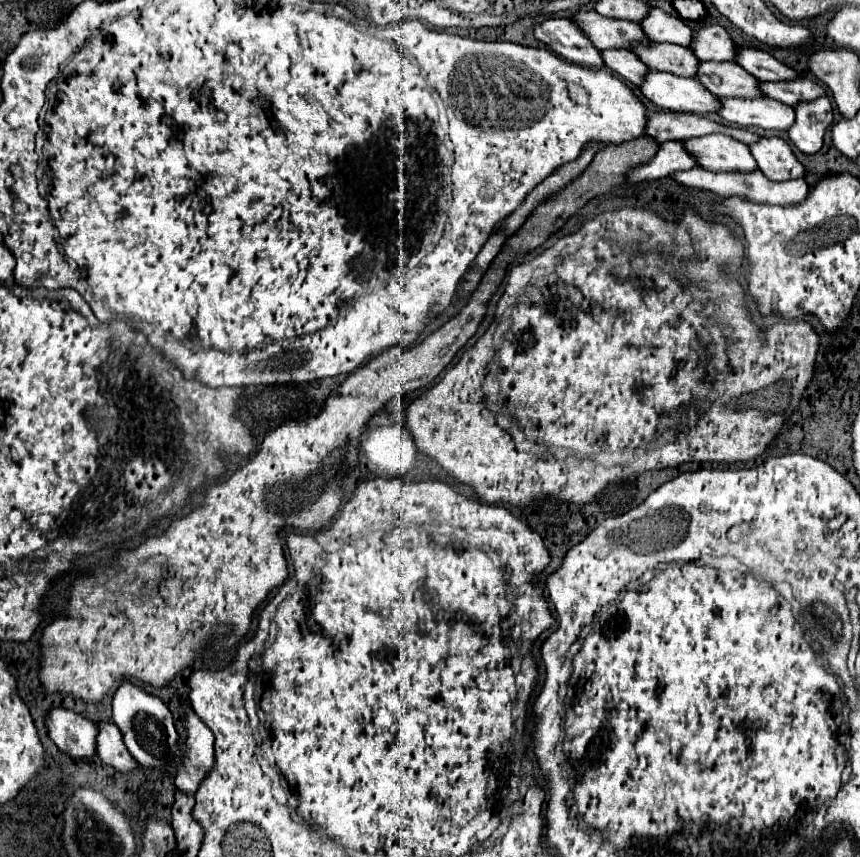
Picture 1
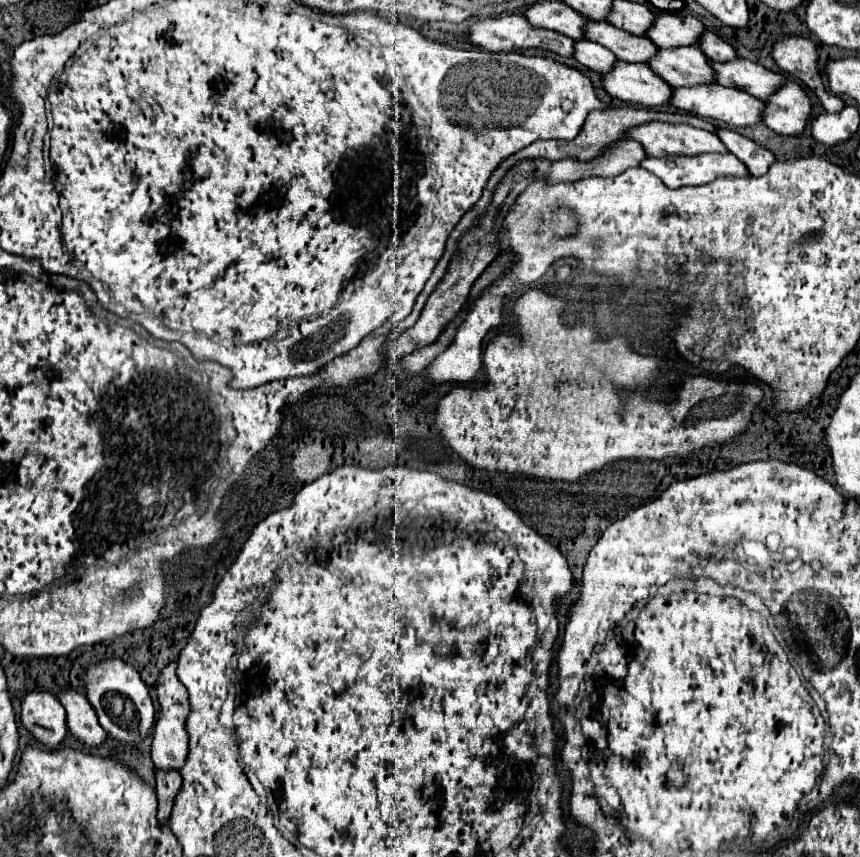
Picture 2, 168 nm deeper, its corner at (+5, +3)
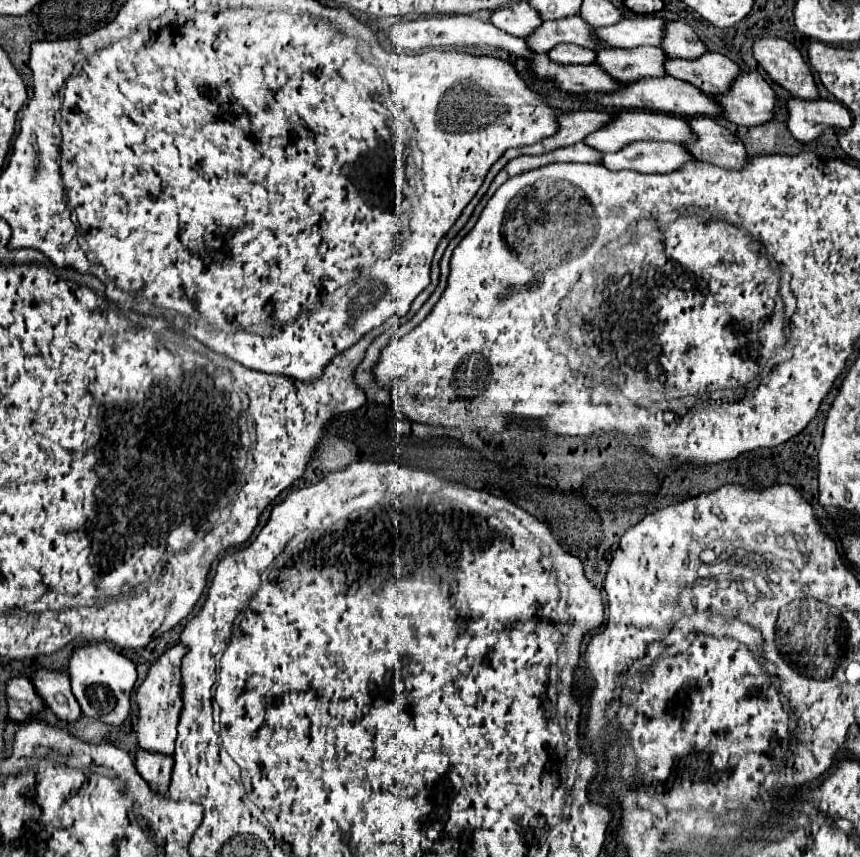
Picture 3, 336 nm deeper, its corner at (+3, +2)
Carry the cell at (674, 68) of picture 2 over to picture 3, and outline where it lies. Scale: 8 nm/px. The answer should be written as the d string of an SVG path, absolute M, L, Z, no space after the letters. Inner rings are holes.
M611 48L611 50L599 50L597 62L601 68L611 74L617 80L623 82L637 82L643 78L661 78L667 76L665 62L667 54L663 48Z

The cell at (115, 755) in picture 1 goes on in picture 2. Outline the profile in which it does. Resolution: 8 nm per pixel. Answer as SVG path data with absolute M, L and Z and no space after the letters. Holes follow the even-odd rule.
M67 689L67 691L59 691L57 697L67 711L69 731L89 747L101 745L107 737L107 731L99 725L97 715L95 715L93 707L89 705L89 701L85 699L85 695L79 691Z

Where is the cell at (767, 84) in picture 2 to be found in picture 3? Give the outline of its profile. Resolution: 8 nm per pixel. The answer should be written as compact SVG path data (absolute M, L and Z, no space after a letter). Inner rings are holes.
M707 52L697 60L683 60L683 58L667 60L669 76L687 80L691 84L699 84L699 88L713 94L729 92L731 84L739 78L741 72L743 70L737 62L717 52Z

